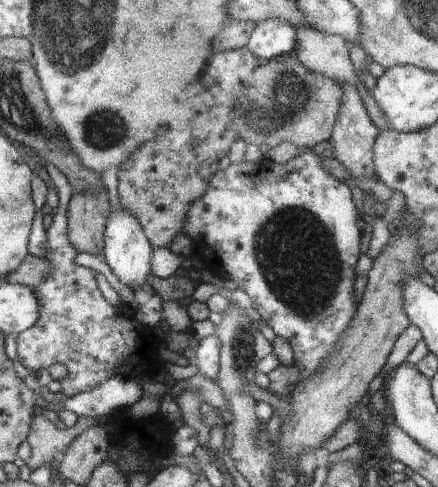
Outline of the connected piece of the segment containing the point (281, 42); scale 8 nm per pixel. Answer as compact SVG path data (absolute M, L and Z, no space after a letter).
M278 18L257 22L247 46L262 62L292 54L297 48L295 28Z

